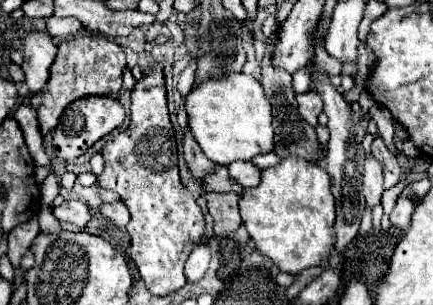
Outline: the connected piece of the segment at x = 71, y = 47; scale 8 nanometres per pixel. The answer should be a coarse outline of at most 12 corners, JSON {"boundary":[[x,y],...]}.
{"boundary":[[104,35],[58,45],[30,97],[42,135],[84,95],[116,95],[126,55]]}

